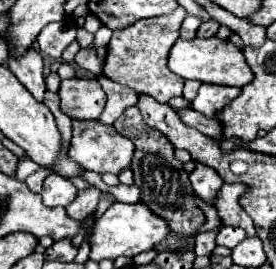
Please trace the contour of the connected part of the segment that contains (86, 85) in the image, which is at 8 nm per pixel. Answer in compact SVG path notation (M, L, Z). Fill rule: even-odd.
M61 80L61 112L73 120L95 120L105 108L103 88L97 80Z

